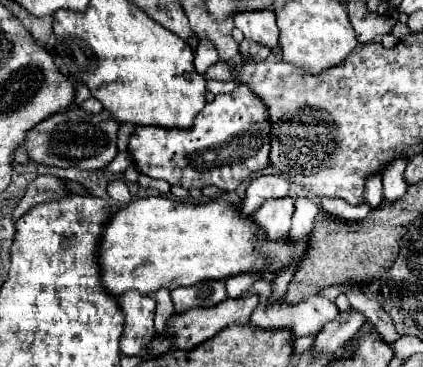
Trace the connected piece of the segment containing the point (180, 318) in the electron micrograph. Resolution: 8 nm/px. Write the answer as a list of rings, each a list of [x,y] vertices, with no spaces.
[[[245,297],[225,299],[223,303],[207,309],[187,309],[183,313],[175,313],[167,321],[167,331],[175,335],[175,349],[191,351],[233,323],[249,323],[249,315],[255,305],[255,297]]]

